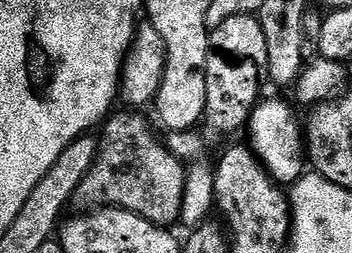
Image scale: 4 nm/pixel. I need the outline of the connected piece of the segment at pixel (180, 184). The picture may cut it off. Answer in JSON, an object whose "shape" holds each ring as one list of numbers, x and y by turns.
{"shape":[[113,113,103,123,102,129,99,131,101,134,98,134,100,151,96,154,96,162,90,168,90,172,82,180,82,184,78,184,74,199,75,205,80,205,79,209,84,212,96,207,104,208,107,206,129,210,146,220,150,220,155,226,175,227,180,222,180,213,184,203,185,163,177,158,162,141,162,138,159,138,148,127,147,120,140,115,143,113,128,113,132,114]]}

